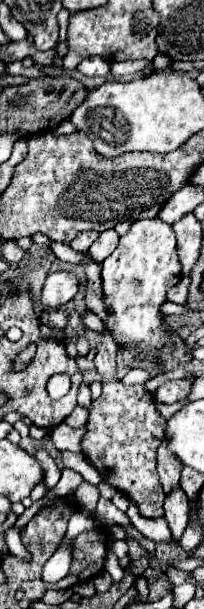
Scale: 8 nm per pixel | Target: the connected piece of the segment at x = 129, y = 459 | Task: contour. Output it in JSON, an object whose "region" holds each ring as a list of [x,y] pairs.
{"region":[[[107,330],[101,334],[101,342],[97,344],[97,356],[95,356],[95,366],[103,374],[103,394],[91,404],[91,414],[89,414],[89,424],[87,424],[87,434],[81,440],[81,452],[87,456],[87,460],[97,468],[101,478],[109,482],[113,488],[125,492],[137,506],[139,512],[147,518],[161,518],[163,516],[163,488],[157,476],[157,448],[163,442],[163,426],[165,418],[155,410],[155,404],[151,400],[151,394],[143,386],[121,386],[119,378],[113,376],[115,372],[115,340]]]}

